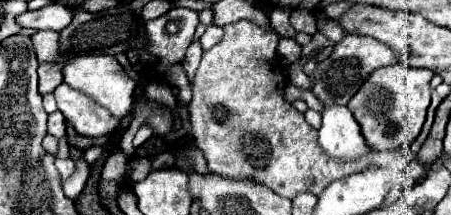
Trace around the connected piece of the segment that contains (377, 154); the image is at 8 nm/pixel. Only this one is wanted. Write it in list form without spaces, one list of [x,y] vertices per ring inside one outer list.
[[[242,19],[224,25],[222,41],[204,51],[194,75],[188,111],[192,141],[204,153],[212,173],[230,179],[254,179],[274,193],[292,199],[300,191],[320,195],[328,183],[350,177],[370,163],[386,167],[398,159],[400,151],[372,151],[358,161],[328,157],[318,147],[318,131],[284,99],[288,79],[280,67],[276,45],[276,33]]]

